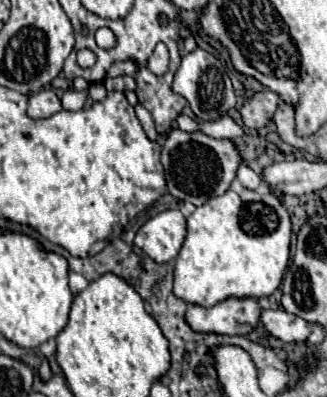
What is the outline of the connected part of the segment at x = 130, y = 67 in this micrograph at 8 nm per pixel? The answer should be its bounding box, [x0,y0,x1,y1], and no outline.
[108,60,136,78]

